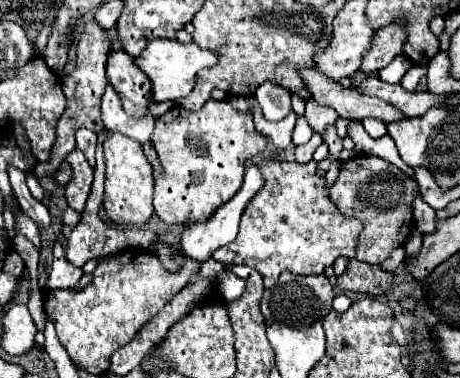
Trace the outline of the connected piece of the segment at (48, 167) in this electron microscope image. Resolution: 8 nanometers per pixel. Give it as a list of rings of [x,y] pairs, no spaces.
[[[95,20],[87,22],[83,32],[79,34],[77,40],[77,68],[71,76],[63,76],[61,78],[61,86],[63,92],[67,96],[67,108],[63,112],[63,116],[57,122],[57,140],[51,148],[51,156],[47,162],[37,162],[37,166],[33,168],[33,174],[37,178],[45,178],[45,176],[53,176],[59,170],[59,164],[67,158],[67,154],[71,154],[75,150],[75,130],[77,128],[91,128],[101,132],[105,126],[101,122],[101,96],[103,96],[103,88],[107,84],[107,58],[111,52],[111,36],[109,32],[99,26]]]

